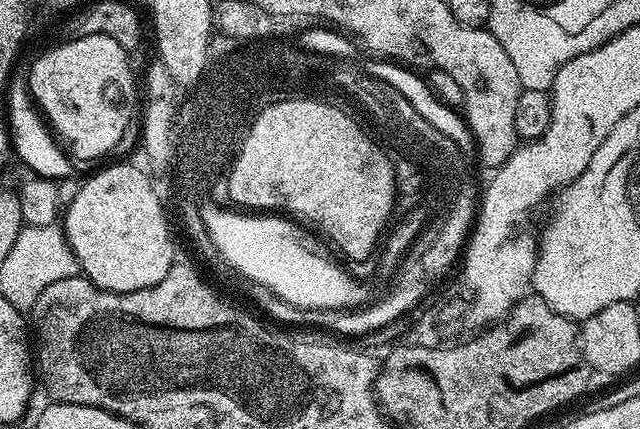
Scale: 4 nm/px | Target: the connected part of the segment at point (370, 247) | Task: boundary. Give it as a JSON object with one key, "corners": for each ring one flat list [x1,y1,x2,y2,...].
{"corners":[[282,101,281,106,266,111,258,120,242,158,236,161,228,194,234,204,244,209,257,209,262,213,288,209,306,215,306,219,312,220,325,233,329,242,334,242,348,258,362,263,375,254,380,229,389,211,391,190,392,173,386,161,354,124,341,120,341,115,328,106]]}

